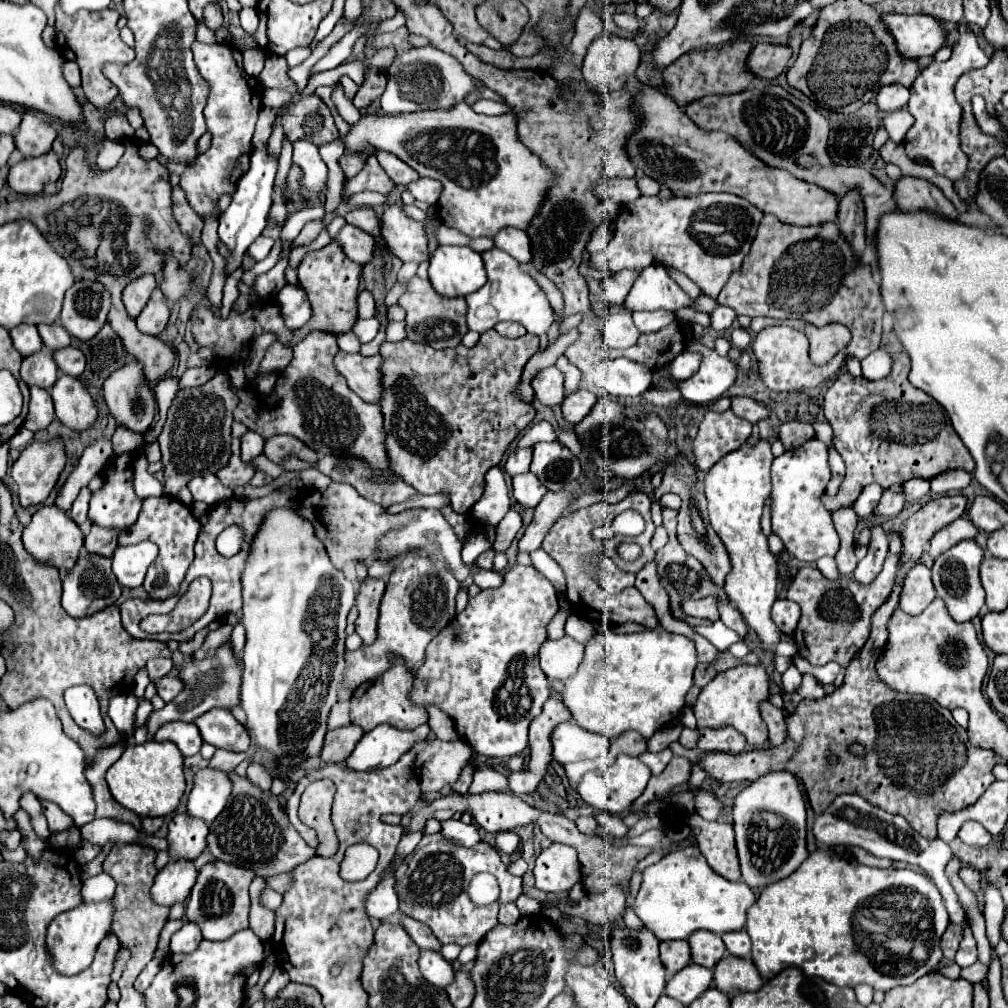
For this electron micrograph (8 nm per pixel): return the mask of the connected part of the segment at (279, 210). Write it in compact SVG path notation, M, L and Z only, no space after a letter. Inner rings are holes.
M274 188L274 204L272 204L268 222L270 220L276 220L278 224L284 224L284 220L286 220L286 204L284 204L284 198L282 198L282 194L280 194L278 188Z

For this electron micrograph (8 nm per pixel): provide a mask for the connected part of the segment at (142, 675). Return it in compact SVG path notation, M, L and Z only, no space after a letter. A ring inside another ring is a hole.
M145 667L141 668L135 676L134 695L141 699L144 697L145 689L150 684L150 679Z

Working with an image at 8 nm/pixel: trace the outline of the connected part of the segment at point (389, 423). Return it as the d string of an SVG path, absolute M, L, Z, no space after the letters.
M488 330L480 336L474 348L458 344L456 348L434 350L432 346L416 344L408 338L400 342L384 342L382 354L382 398L380 410L384 416L384 446L390 460L390 470L414 486L420 494L448 492L454 512L466 514L484 494L486 472L496 466L510 442L532 422L534 408L514 396L522 368L538 352L538 338L524 334L516 340Z

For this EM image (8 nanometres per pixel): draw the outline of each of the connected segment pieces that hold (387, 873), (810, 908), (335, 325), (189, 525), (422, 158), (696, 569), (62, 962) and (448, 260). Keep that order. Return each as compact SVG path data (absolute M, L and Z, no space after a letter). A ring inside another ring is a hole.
M394 854L392 862L382 872L382 880L376 884L376 888L366 896L366 914L374 922L374 926L392 920L392 914L398 914L398 896L394 890L396 884L396 870L400 864L396 864L398 856Z
M814 850L794 874L790 874L782 882L768 884L760 892L758 900L748 908L748 920L746 920L746 932L750 934L752 942L752 960L754 960L762 978L770 980L780 970L784 970L788 966L798 966L800 970L804 970L804 974L820 976L826 982L832 982L836 986L854 988L856 984L870 984L874 990L882 990L882 992L888 992L894 986L914 984L920 976L938 968L938 962L942 960L942 952L938 948L938 938L942 936L946 926L948 926L948 912L944 906L944 900L942 900L940 892L936 890L934 882L930 882L926 876L912 872L912 870L894 870L894 868L880 870L880 868L862 866L852 856L840 856L840 853L830 852L830 850ZM872 908L902 908L902 910L910 912L914 916L914 920L918 920L910 938L914 938L914 942L930 942L932 948L928 952L928 958L914 972L910 972L906 976L882 974L874 966L874 962L866 956L866 952L858 948L858 940L856 940L858 930L854 928L856 926L854 914L856 912L872 912Z
M332 242L324 246L322 250L316 250L304 256L304 260L298 266L298 282L300 282L300 288L308 294L308 300L312 304L312 322L308 322L304 330L294 330L296 338L292 338L292 342L304 340L306 334L312 330L342 334L354 326L354 322L358 320L356 298L358 298L360 272L362 272L362 266L352 262L348 256L344 256L338 242Z
M160 496L160 498L146 498L136 524L132 524L130 528L120 532L118 546L127 546L150 540L150 542L156 542L156 546L160 550L156 562L150 566L150 570L146 574L146 580L142 584L146 588L146 592L150 594L150 598L164 600L164 598L178 592L180 582L184 580L186 570L192 564L194 544L196 544L196 538L200 534L200 528L202 528L202 524L192 516L188 506L184 506L174 496Z
M464 102L448 110L424 110L396 116L364 114L346 136L346 150L362 152L366 148L392 152L408 166L412 166L420 176L438 180L444 186L442 196L438 200L438 212L442 222L450 228L460 230L468 238L478 236L492 238L496 230L502 230L504 226L524 230L524 226L532 222L532 214L540 210L540 198L544 198L544 190L548 190L548 182L552 182L552 174L544 170L540 158L536 158L536 154L532 154L516 138L516 118L512 118L512 114L484 116L476 114Z
M664 508L664 528L668 530L670 540L668 540L668 544L666 544L664 548L658 550L658 560L656 560L656 564L658 564L660 584L662 584L662 586L666 588L666 592L670 594L670 606L672 606L672 612L676 612L678 618L684 618L684 620L692 626L692 624L694 624L694 618L690 618L690 616L684 614L682 602L684 602L686 598L704 598L704 596L708 596L708 594L716 594L718 590L716 590L716 586L712 584L710 576L706 574L704 566L702 566L696 558L688 556L688 554L682 550L680 542L676 542L676 516L678 516L676 510Z
M112 898L102 900L102 902L82 902L80 906L56 916L50 926L48 926L48 936L46 936L46 948L54 958L54 966L62 974L78 974L80 970L86 970L92 964L94 952L98 944L110 934L110 926L114 920L114 902Z
M438 246L430 256L428 278L442 296L466 296L486 284L482 258L470 246Z

